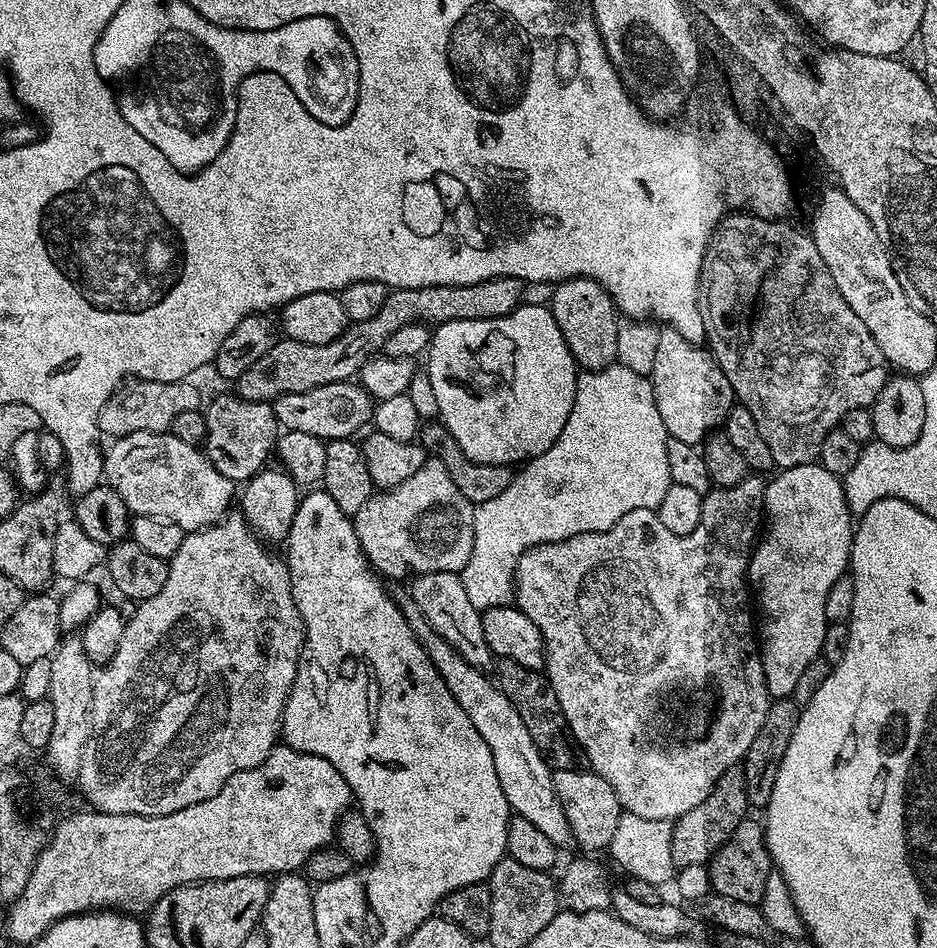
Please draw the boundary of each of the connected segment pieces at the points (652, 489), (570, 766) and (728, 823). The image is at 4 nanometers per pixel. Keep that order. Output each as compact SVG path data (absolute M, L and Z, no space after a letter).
M619 362L597 372L581 371L576 377L574 410L570 410L570 418L566 418L566 426L562 426L562 434L558 434L554 446L527 461L502 494L490 498L490 502L475 505L474 550L470 550L470 562L458 574L470 603L481 610L512 604L516 563L526 550L578 534L601 532L617 524L622 514L630 514L630 510L656 509L673 483L666 463L669 438L654 402L649 377L634 374L634 370L626 370Z
M497 659L495 683L499 684L502 694L510 698L514 710L522 714L522 722L526 722L526 730L530 730L530 738L534 738L534 746L542 754L548 767L553 770L578 770L584 768L586 761L580 743L574 738L570 726L566 722L566 714L562 714L562 706L558 706L558 694L554 694L552 683L543 671L526 670L513 660Z
M737 766L728 768L722 778L710 790L710 794L700 805L694 806L694 810L686 810L672 826L672 836L668 840L667 855L672 855L677 869L686 866L707 865L712 855L722 847L726 838L734 834L734 826L742 822L749 815L750 805L746 794L746 782L744 781L744 769Z

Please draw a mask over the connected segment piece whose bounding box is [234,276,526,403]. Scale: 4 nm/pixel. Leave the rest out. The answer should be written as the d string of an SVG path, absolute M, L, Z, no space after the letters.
M490 278L484 282L474 282L470 286L422 286L421 288L394 288L389 291L385 301L381 304L381 309L378 310L372 318L367 318L366 321L360 323L349 323L344 333L338 338L334 338L332 342L326 343L326 345L310 345L307 342L300 342L287 338L280 338L273 343L270 350L266 350L266 354L262 354L262 358L258 358L258 362L254 362L254 366L250 366L239 376L234 382L235 395L244 400L250 401L250 403L266 403L275 402L282 394L294 394L295 392L301 392L302 390L314 390L318 386L326 386L327 384L337 384L343 380L351 381L353 377L359 373L360 368L368 360L368 357L377 355L383 349L386 338L390 338L394 334L394 330L400 329L401 326L407 324L426 324L429 326L435 326L437 324L445 324L446 322L466 322L467 320L485 320L486 318L502 318L506 314L510 314L515 308L519 308L522 301L525 299L524 288L526 289L525 281L515 280L514 278Z

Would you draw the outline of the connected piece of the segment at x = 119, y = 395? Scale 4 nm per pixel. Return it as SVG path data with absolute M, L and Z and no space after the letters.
M138 380L121 383L108 399L106 406L98 414L98 426L105 437L115 438L135 432L167 432L174 418L186 410L200 408L200 392L188 380L178 382L158 382L157 380Z

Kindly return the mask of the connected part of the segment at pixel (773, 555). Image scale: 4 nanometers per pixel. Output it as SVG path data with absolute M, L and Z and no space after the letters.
M818 462L785 468L777 471L771 479L764 490L766 523L748 558L748 582L758 609L758 647L768 695L788 698L794 686L798 686L802 670L820 656L830 623L826 618L826 598L830 586L845 575L850 564L850 513L841 477L830 474L830 470Z

